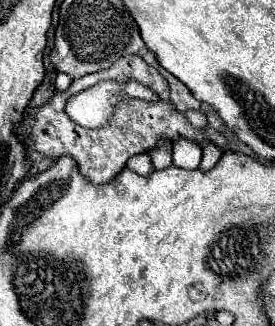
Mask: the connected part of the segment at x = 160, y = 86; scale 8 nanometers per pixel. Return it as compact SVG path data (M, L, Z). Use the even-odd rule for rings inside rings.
M124 56L112 68L108 68L104 72L88 74L84 78L74 80L66 92L56 92L48 100L48 104L32 108L24 116L22 124L16 128L16 136L18 136L18 140L22 140L22 146L26 150L36 152L40 156L46 156L46 158L52 158L52 160L58 160L62 156L70 156L78 164L80 174L92 184L106 184L108 180L114 180L114 176L118 176L124 170L128 158L132 158L134 154L150 152L158 144L172 142L172 140L178 140L178 138L186 138L186 140L190 140L194 144L200 144L200 146L202 144L214 144L222 152L230 150L228 140L224 138L224 134L220 134L218 130L214 130L210 126L194 128L186 120L186 116L180 114L174 108L174 104L170 104L166 80L160 76L160 72L156 68L148 66L140 56ZM100 80L136 80L144 86L150 86L160 96L160 100L154 102L154 104L152 102L138 102L138 100L124 100L116 108L116 114L112 116L108 126L104 126L100 130L86 130L86 128L74 124L64 114L64 102L70 96L92 88Z

